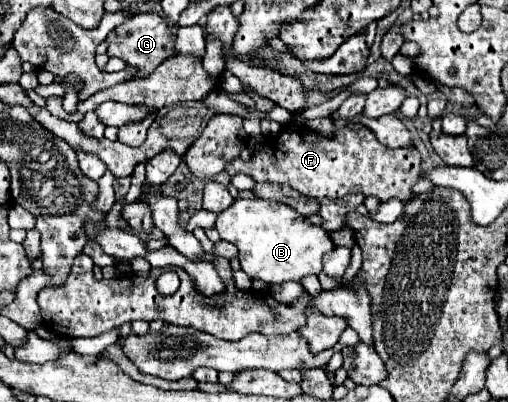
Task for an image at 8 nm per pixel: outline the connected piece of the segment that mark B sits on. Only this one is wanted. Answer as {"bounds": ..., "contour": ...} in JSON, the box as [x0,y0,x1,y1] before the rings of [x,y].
{"bounds":[214,200,334,284],"contour":[[[236,200],[228,210],[220,212],[216,218],[214,228],[220,232],[220,238],[226,242],[232,242],[240,250],[240,266],[250,276],[250,280],[262,280],[266,284],[282,284],[288,280],[300,282],[308,274],[320,274],[322,272],[322,256],[334,248],[328,232],[324,232],[320,226],[306,224],[302,216],[292,210],[286,204],[268,202],[268,200]]]}

